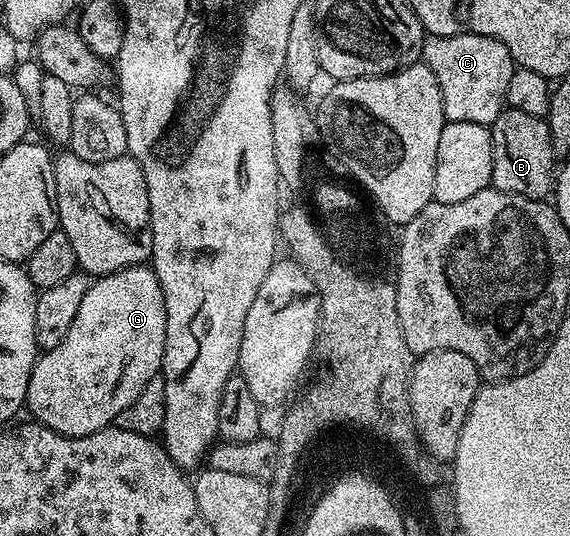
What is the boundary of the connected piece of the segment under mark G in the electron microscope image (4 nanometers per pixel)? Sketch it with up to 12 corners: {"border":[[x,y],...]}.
{"border":[[153,266],[95,278],[29,418],[91,435],[161,372]]}

